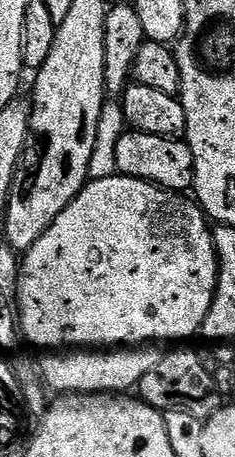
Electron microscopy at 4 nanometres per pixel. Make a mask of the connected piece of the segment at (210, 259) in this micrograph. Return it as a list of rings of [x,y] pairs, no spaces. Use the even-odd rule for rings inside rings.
[[[113,175],[112,177],[104,177],[103,179],[90,179],[86,186],[82,188],[82,192],[74,198],[71,203],[66,206],[64,213],[60,213],[60,217],[56,217],[56,221],[52,221],[52,225],[45,231],[34,245],[24,252],[24,258],[20,263],[20,271],[23,276],[30,278],[30,328],[24,331],[24,339],[31,343],[34,347],[43,347],[46,351],[55,351],[58,355],[46,355],[40,359],[41,378],[44,380],[45,386],[54,393],[126,393],[131,389],[137,388],[142,375],[146,372],[146,368],[151,366],[152,354],[146,346],[149,343],[170,343],[166,345],[174,345],[179,341],[190,341],[193,335],[197,336],[202,330],[202,322],[204,317],[208,317],[208,309],[214,300],[214,290],[218,284],[218,251],[214,247],[214,233],[211,224],[208,222],[208,216],[197,202],[186,200],[185,194],[177,191],[167,191],[164,187],[156,187],[153,183],[137,179],[136,177],[128,177],[127,175]]]

